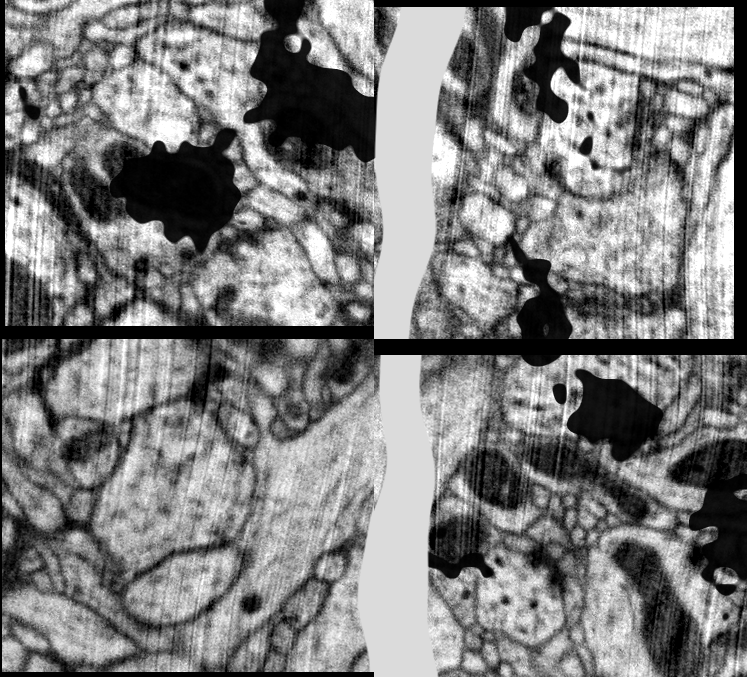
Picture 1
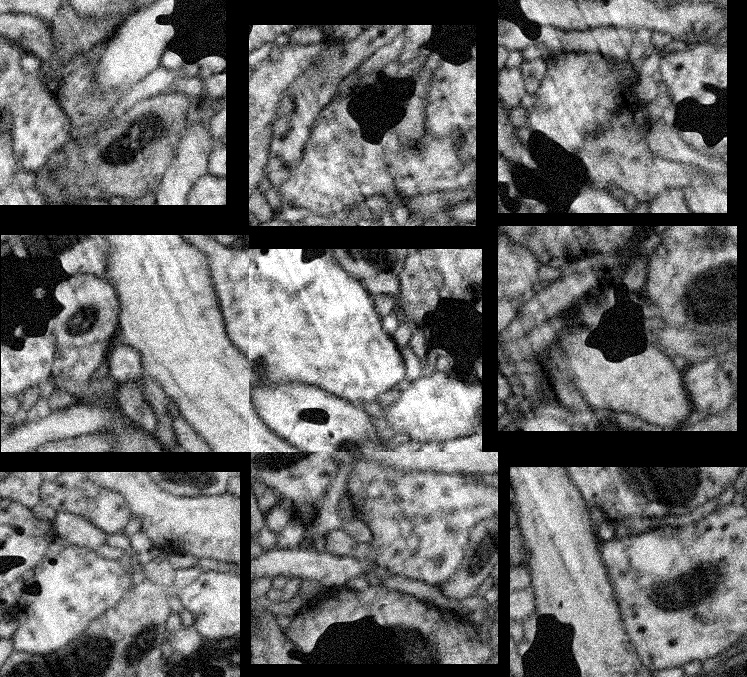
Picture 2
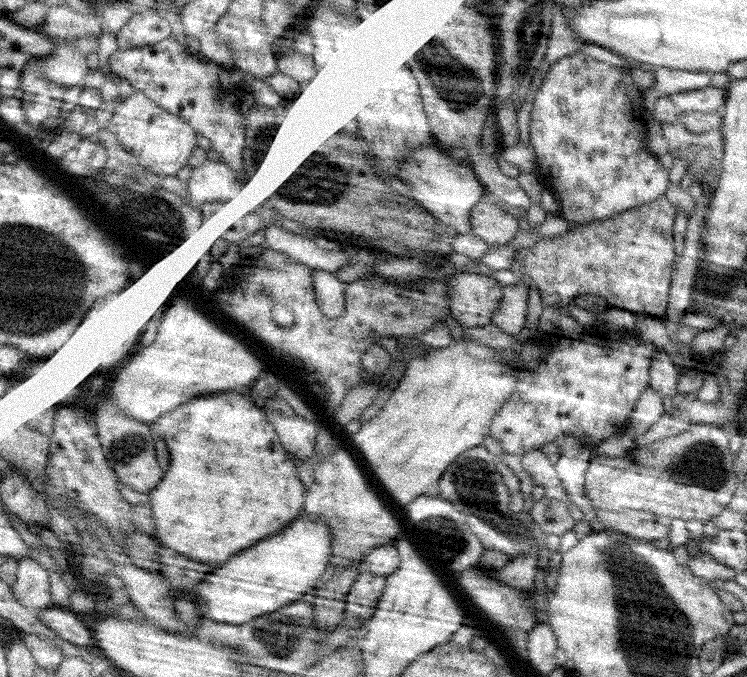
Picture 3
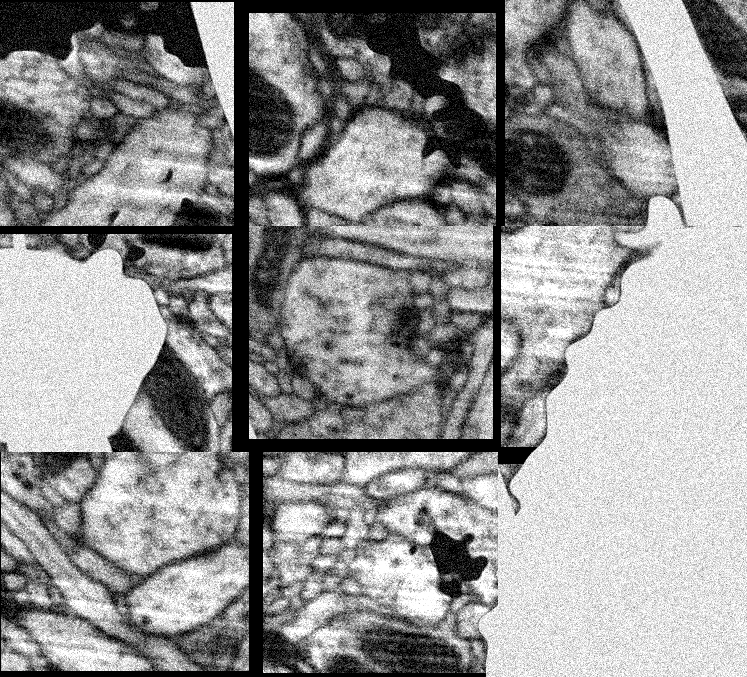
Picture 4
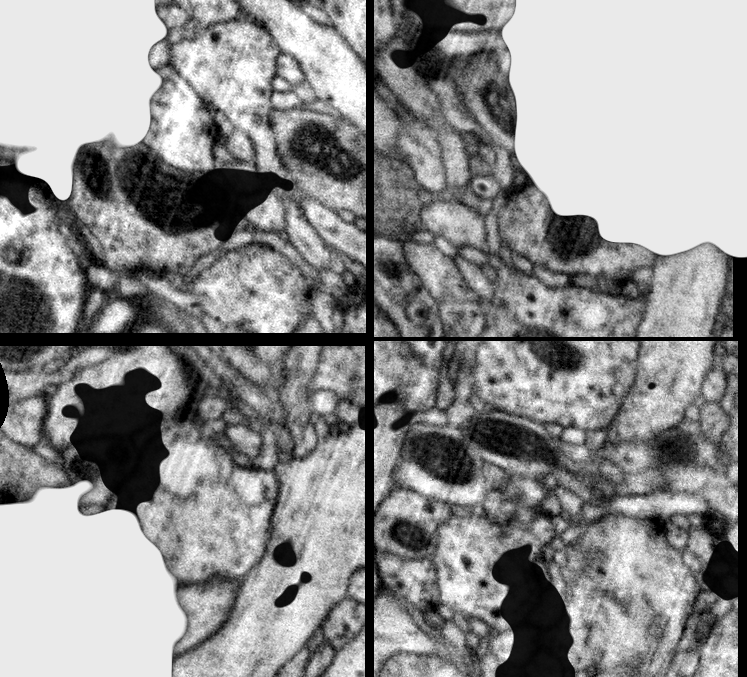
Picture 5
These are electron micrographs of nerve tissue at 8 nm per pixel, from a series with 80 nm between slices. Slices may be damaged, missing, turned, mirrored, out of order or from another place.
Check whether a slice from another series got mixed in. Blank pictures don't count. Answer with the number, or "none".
none

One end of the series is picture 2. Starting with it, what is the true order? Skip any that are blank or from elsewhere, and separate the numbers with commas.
2, 5, 1, 4, 3

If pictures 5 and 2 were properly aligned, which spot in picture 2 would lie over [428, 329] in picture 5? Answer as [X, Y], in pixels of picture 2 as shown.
[281, 130]

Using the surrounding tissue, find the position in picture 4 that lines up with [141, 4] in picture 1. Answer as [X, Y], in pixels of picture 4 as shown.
[403, 473]

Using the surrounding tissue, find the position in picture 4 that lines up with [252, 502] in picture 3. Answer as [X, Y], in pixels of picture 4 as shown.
[188, 509]

